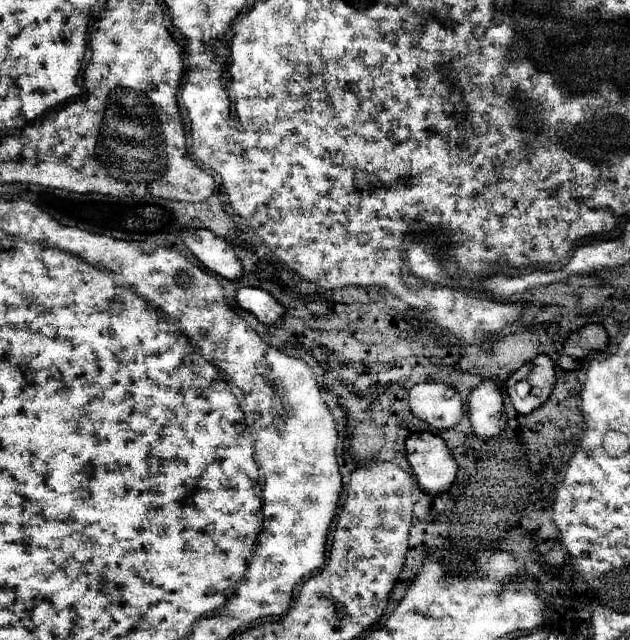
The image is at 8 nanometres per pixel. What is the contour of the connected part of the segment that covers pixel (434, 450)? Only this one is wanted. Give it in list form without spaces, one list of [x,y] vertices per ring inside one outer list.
[[[427,431],[413,433],[407,439],[407,461],[427,495],[439,497],[453,487],[457,463],[441,437]]]

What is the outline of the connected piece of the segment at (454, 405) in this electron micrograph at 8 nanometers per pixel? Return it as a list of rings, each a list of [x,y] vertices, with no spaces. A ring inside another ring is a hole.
[[[419,383],[409,389],[411,413],[435,429],[449,429],[459,423],[463,403],[459,393],[447,383]]]

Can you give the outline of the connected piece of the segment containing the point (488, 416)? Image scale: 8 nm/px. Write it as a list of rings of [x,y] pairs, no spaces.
[[[485,381],[479,387],[475,387],[469,395],[467,411],[475,437],[491,439],[503,433],[503,427],[493,423],[493,415],[503,411],[503,399],[497,383]]]

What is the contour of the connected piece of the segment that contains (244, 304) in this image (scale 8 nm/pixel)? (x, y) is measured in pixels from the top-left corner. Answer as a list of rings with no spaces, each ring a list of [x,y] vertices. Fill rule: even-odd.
[[[241,287],[235,299],[241,309],[253,313],[265,325],[273,325],[285,313],[285,309],[263,289]]]

